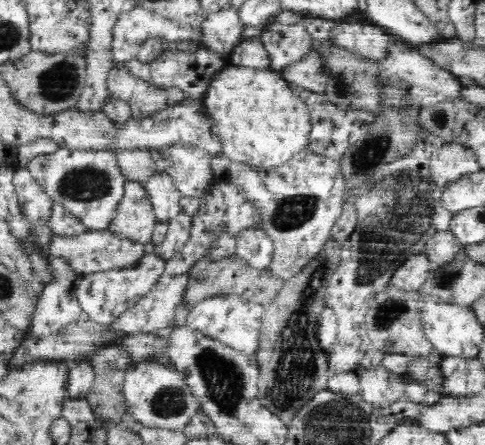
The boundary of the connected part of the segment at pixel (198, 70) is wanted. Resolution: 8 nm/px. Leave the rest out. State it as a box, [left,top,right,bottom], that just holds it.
[126,46,231,102]

